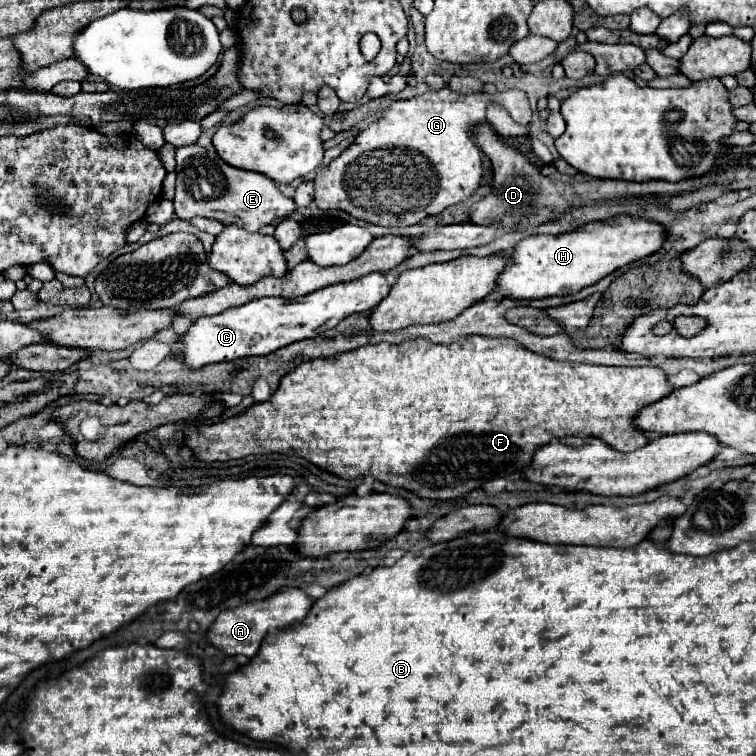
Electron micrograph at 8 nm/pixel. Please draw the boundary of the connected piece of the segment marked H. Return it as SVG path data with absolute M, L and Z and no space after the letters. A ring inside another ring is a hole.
M614 216L602 222L602 230L574 230L558 236L528 236L510 254L512 264L498 278L496 292L506 292L516 300L534 300L544 296L576 294L586 286L596 284L604 276L630 262L642 260L662 248L668 228L650 220L634 216Z

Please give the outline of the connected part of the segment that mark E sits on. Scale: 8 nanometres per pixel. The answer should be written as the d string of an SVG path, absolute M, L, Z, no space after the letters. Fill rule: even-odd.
M188 144L176 148L176 196L174 210L182 220L190 220L194 216L204 216L210 220L218 220L224 226L236 224L248 232L258 232L262 226L280 222L296 210L294 200L282 196L278 184L268 176L240 170L226 164L216 150L204 148L200 144Z

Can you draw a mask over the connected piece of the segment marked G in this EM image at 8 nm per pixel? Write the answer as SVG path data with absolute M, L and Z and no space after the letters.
M444 88L440 92L430 92L426 90L424 94L420 96L414 96L414 98L408 98L408 100L396 100L392 102L384 112L382 116L372 122L368 128L364 128L356 140L338 156L334 158L328 166L324 166L316 178L314 178L314 202L318 208L322 210L344 210L348 212L350 216L362 220L362 222L368 222L368 224L378 224L378 226L412 226L412 224L418 224L420 220L424 220L426 216L436 216L440 214L444 208L452 206L452 204L458 204L458 202L464 202L468 200L476 188L480 186L480 178L482 178L482 150L478 148L478 144L472 140L472 128L478 126L478 124L484 124L486 122L486 104L492 102L494 96L492 94L484 94L484 92L476 92L476 94L458 94L450 88Z

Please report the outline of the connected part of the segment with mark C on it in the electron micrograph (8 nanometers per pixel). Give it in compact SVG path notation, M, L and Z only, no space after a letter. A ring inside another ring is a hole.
M372 272L352 282L320 288L310 296L302 296L296 300L284 300L284 298L252 300L244 306L230 308L216 316L198 318L190 326L190 330L178 340L180 354L184 358L184 364L190 368L202 368L206 364L216 364L216 362L230 362L246 356L264 356L292 342L314 338L324 330L334 328L340 320L344 320L350 314L378 306L388 296L388 292L390 286L386 276L380 272Z

